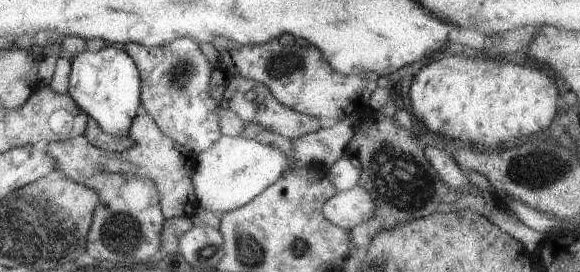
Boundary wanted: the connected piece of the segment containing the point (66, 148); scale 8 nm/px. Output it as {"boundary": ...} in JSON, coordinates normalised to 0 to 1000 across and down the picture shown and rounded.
{"boundary":[[[253,415],[229,430],[219,500],[229,511],[229,529],[205,559],[174,551],[160,537],[147,496],[133,496],[110,518],[76,522],[71,537],[93,588],[95,636],[122,658],[128,673],[138,673],[147,651],[172,632],[257,651],[272,699],[276,776],[284,805],[328,798],[340,761],[329,669],[336,566],[288,507]]]}

